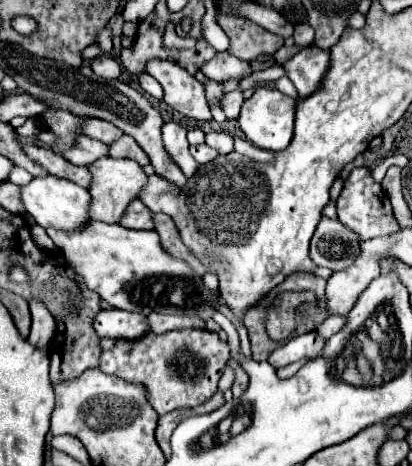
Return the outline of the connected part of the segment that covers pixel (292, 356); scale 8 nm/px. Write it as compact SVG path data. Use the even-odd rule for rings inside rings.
M310 332L304 336L292 338L286 346L272 352L268 362L274 368L282 368L282 366L288 366L288 364L304 360L304 358L314 360L314 358L320 358L320 354L324 354L324 346L326 346L326 340L320 334Z

